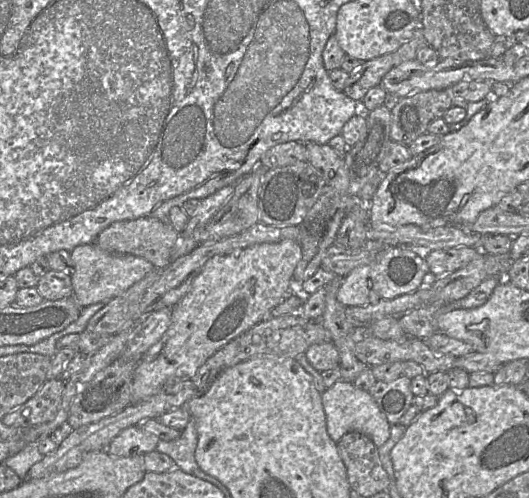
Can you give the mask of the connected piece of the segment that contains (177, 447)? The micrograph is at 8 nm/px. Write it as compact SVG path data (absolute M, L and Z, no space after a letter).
M191 416L185 429L181 431L179 438L172 441L160 439L156 449L171 457L179 469L195 476L194 472L199 468L195 460L197 443L198 434L195 428L195 420Z

